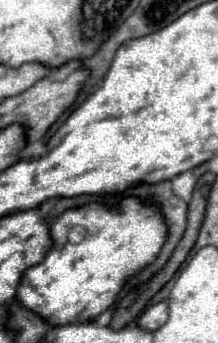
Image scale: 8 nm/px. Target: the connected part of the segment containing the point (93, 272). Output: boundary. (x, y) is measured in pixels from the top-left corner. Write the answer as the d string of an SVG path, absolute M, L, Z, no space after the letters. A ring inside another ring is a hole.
M128 197L120 203L120 211L110 211L100 203L68 209L56 219L56 223L50 225L50 237L52 237L52 247L48 249L46 257L38 265L30 267L22 275L22 281L16 289L16 299L26 309L40 315L52 327L62 327L70 323L92 321L94 317L98 317L100 313L112 307L126 279L132 277L142 267L146 267L150 261L154 261L154 257L158 257L158 249L162 249L162 221L158 221L158 217L150 213L150 209L142 209L142 205L134 201L134 197ZM72 227L84 227L86 231L86 233L76 232L77 234L71 232L71 235L75 235L74 243L68 241L68 231Z

